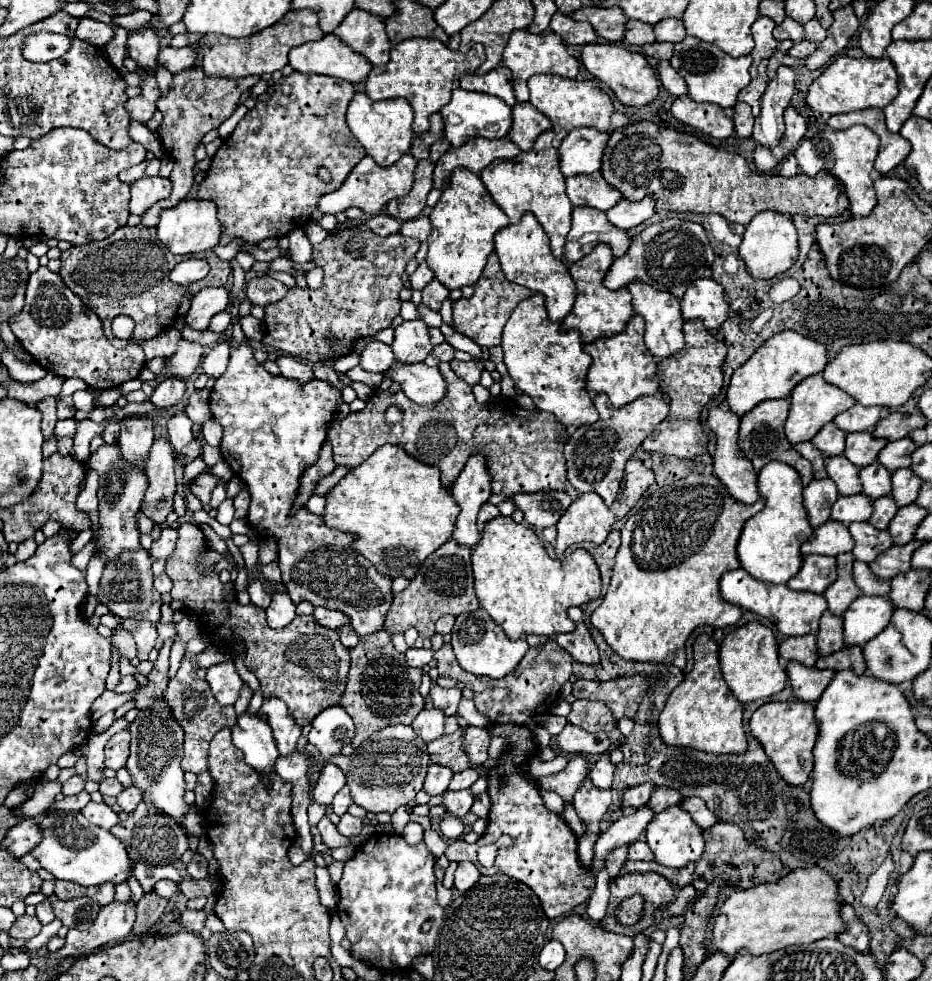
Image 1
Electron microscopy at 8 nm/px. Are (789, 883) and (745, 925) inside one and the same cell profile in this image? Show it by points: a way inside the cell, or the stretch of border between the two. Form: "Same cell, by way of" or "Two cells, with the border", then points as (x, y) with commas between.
Same cell, by way of (775, 913)

